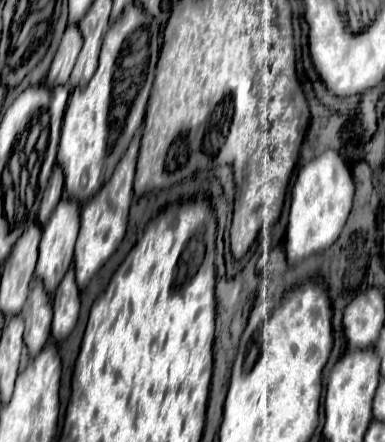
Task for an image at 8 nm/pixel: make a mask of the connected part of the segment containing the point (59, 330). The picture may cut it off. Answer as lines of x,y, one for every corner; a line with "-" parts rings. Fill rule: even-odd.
74,266
66,272
66,278
62,278
56,294
54,294
54,320
52,320
52,338
56,342
64,340
78,320
80,300
78,300
78,286
74,280

